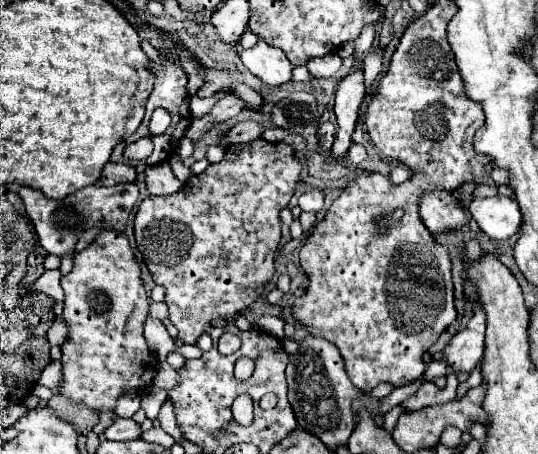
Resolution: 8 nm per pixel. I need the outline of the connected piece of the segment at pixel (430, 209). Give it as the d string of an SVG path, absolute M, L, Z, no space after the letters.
M430 190L422 194L418 210L424 226L432 234L460 228L468 220L468 212L462 210L458 200L444 190Z

